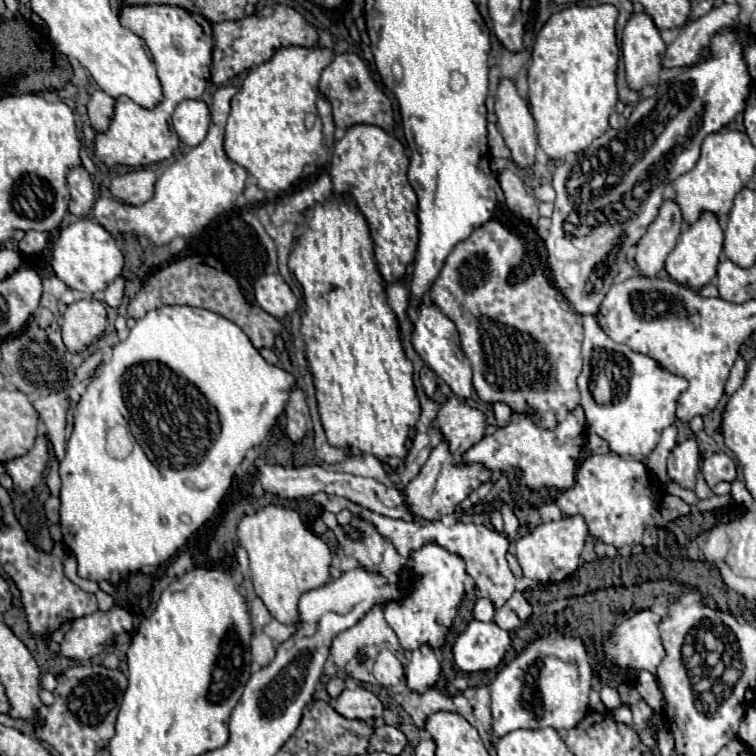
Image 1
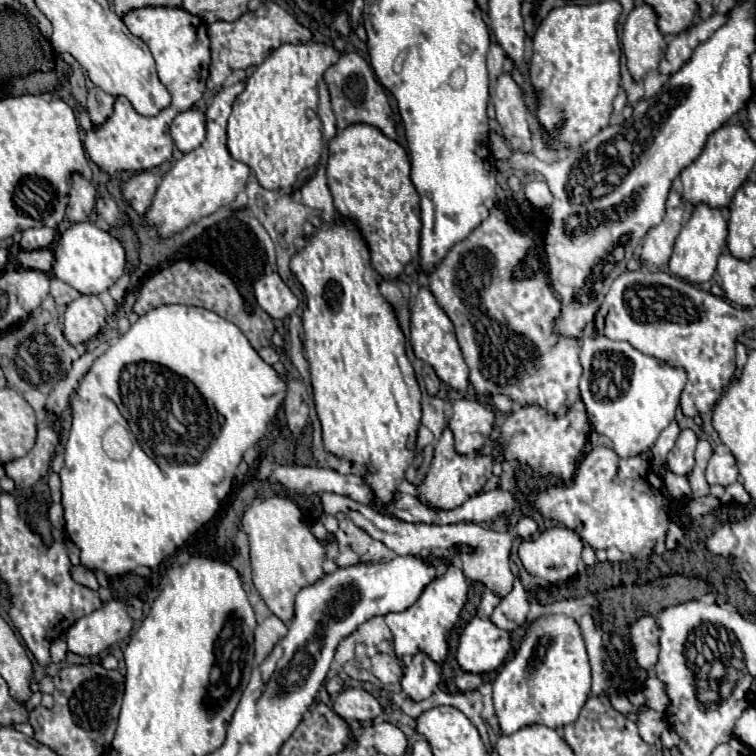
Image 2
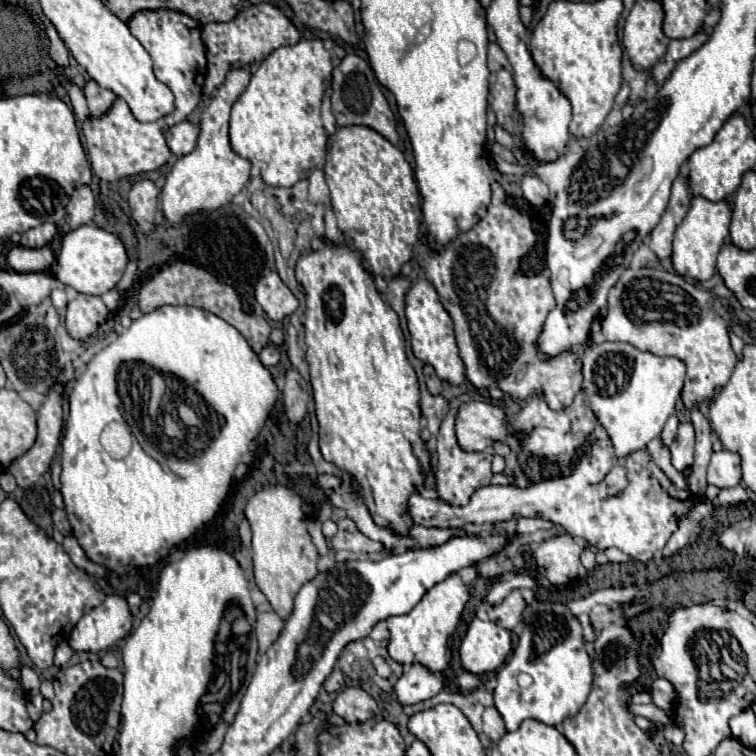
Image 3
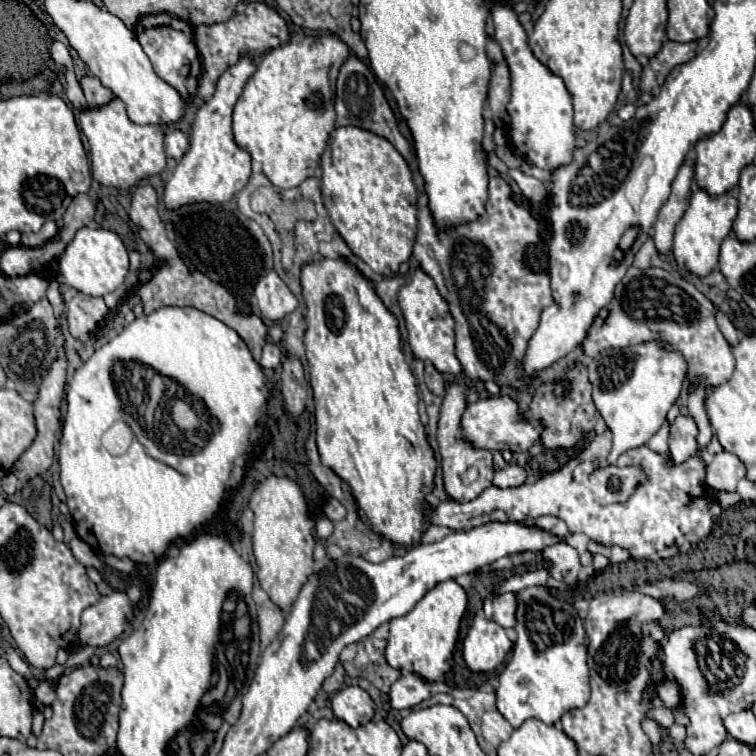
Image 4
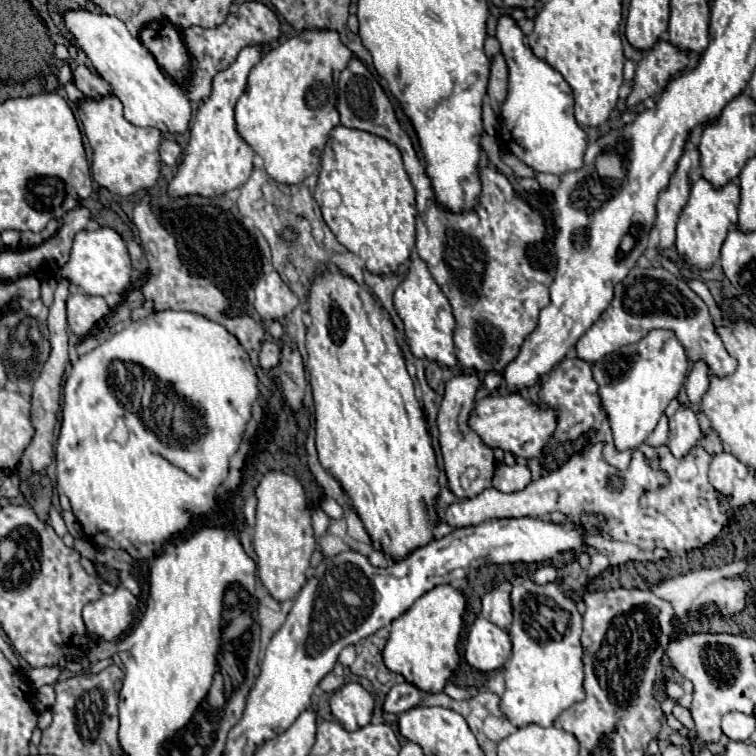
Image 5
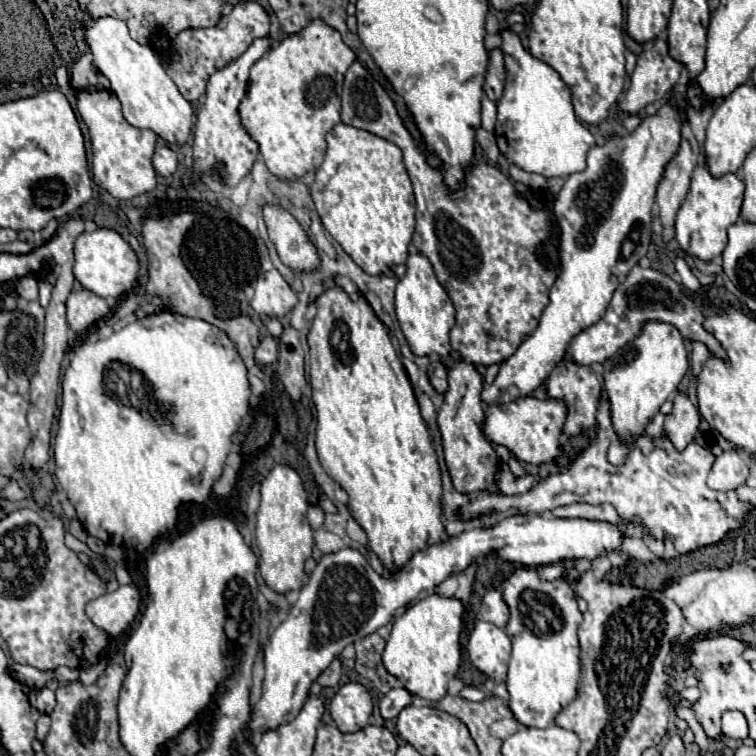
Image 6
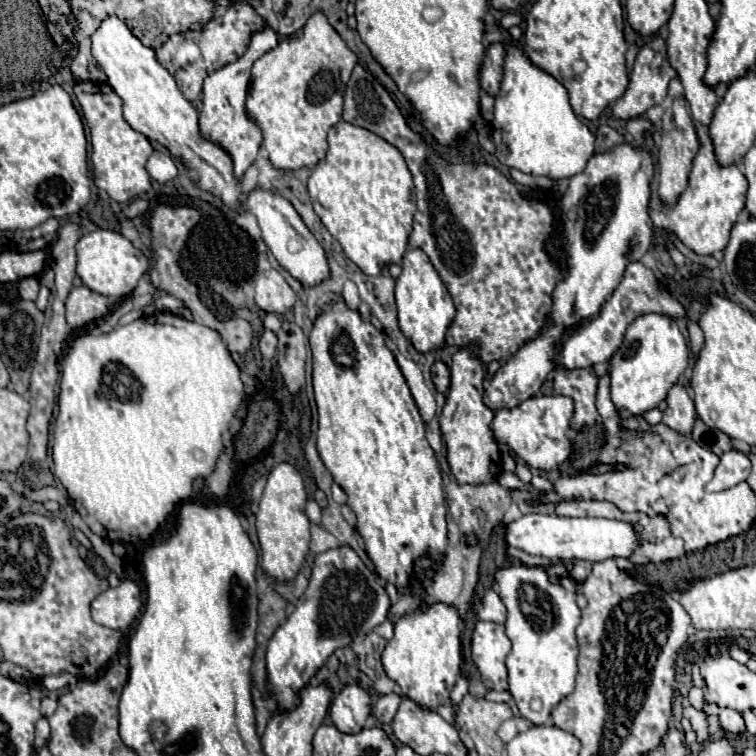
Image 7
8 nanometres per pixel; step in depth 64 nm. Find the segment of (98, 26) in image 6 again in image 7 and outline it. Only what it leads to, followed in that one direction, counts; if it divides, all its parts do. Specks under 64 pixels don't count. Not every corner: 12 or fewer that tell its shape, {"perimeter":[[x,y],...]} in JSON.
{"perimeter":[[106,18],[92,54],[124,120],[238,208],[230,156],[128,26]]}

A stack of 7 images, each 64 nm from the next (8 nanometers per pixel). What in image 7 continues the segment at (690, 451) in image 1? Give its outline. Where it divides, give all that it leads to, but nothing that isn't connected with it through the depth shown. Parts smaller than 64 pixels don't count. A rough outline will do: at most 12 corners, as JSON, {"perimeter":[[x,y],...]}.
{"perimeter":[[676,384],[668,392],[662,424],[680,436],[696,422],[694,402]]}

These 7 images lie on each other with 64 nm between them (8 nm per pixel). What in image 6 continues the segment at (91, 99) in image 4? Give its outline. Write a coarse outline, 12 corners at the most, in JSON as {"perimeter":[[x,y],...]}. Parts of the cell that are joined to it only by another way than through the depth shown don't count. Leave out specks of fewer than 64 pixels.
{"perimeter":[[86,52],[72,68],[76,90],[110,90]]}

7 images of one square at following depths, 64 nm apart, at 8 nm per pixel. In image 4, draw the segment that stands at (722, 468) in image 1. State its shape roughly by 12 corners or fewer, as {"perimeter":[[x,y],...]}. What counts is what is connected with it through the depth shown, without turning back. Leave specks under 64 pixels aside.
{"perimeter":[[732,452],[714,454],[706,466],[706,484],[734,492],[746,476]]}

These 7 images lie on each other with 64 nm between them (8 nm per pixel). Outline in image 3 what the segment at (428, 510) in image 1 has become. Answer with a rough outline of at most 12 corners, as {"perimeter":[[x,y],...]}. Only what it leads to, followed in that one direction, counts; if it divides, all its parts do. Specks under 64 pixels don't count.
{"perimeter":[[452,408],[438,434],[436,494],[468,504],[490,484],[492,456],[456,444]]}

